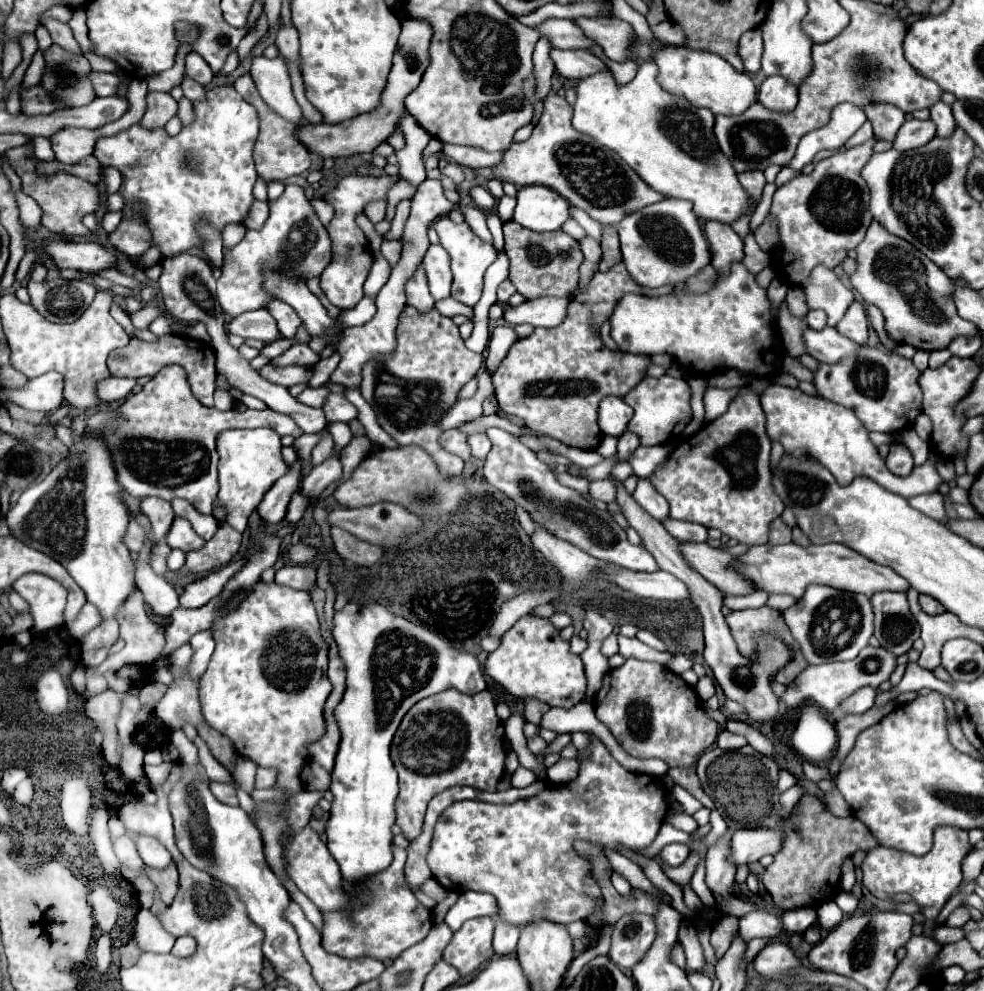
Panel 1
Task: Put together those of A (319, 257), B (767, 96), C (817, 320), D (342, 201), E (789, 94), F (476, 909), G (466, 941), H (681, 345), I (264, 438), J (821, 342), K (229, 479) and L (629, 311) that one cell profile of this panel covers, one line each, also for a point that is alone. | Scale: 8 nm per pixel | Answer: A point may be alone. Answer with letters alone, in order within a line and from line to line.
A
B E
C
D
F
G
H L
I K
J

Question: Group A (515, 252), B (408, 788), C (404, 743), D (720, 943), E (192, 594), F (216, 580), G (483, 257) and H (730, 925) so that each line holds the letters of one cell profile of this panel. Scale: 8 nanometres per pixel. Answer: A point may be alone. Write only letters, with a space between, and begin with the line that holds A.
A
B C
D H
E F
G

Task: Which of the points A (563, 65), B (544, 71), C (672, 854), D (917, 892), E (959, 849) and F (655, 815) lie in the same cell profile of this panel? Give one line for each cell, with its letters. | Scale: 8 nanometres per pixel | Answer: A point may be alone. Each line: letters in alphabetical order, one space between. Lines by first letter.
A
B
C
D E
F

